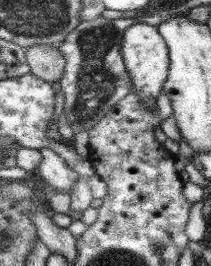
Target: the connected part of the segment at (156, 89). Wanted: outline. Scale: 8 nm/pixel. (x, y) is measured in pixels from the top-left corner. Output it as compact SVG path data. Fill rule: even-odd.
M145 22L135 23L124 36L122 53L128 71L133 77L134 91L144 98L146 109L154 109L155 102L157 102L161 90L164 90L164 84L170 75L170 48L165 37L159 32L158 26Z

